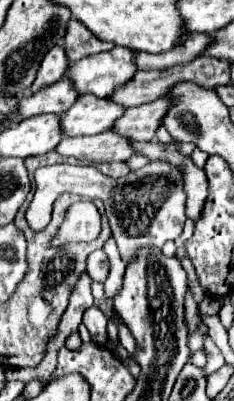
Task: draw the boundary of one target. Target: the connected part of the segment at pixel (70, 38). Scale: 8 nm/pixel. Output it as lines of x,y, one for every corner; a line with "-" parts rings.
74,18
68,22
68,30
66,30
66,36
64,36
64,52
66,52
70,62
80,60
84,56
106,52
108,48
114,48
114,44
98,40
88,30
84,30
82,24

